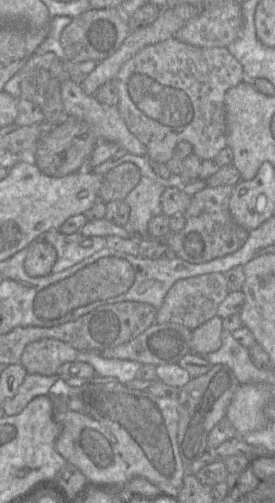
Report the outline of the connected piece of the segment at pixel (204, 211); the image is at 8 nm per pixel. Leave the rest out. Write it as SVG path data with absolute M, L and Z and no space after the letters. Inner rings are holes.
M206 186L192 196L191 204L185 212L186 224L178 233L170 233L166 238L155 239L165 243L176 257L192 264L200 264L235 252L246 242L249 231L239 226L231 217L229 201L234 186Z

